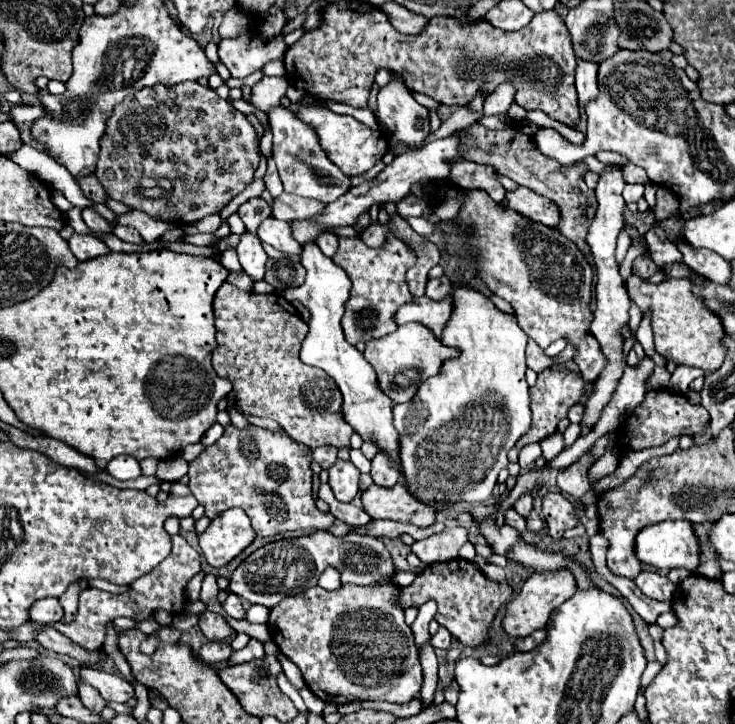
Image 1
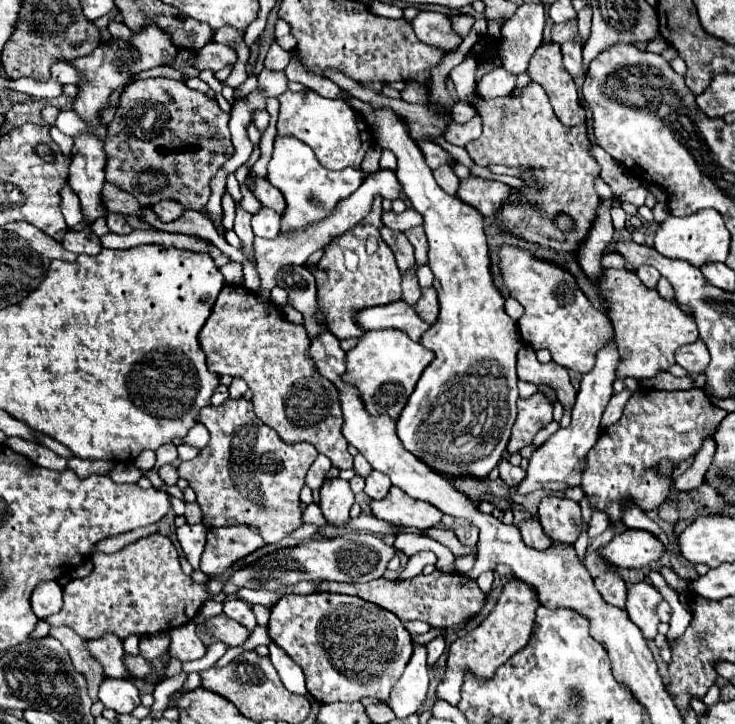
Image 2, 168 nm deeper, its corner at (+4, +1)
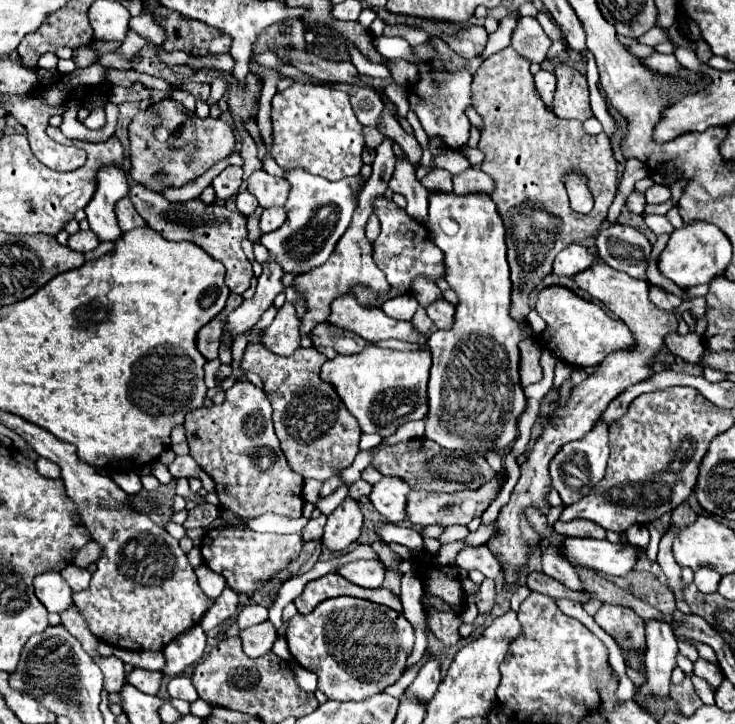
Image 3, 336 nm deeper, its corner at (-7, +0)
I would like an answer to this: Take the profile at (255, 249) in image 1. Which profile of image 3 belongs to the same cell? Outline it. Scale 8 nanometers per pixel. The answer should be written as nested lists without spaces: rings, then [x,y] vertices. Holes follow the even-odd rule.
[[[242,190],[242,192],[236,194],[236,208],[238,208],[244,216],[250,216],[250,214],[254,214],[254,210],[258,208],[258,202],[256,202],[256,198],[254,198],[248,190]]]

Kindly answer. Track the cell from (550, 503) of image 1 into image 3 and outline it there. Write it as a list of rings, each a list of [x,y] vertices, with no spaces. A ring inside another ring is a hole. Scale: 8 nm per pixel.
[[[570,520],[570,522],[556,522],[554,530],[564,536],[578,536],[578,538],[606,538],[606,530],[596,526],[590,520]]]

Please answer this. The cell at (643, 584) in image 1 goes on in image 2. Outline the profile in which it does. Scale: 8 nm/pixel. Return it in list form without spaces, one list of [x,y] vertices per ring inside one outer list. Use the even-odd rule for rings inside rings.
[[[639,581],[639,583],[629,585],[629,589],[627,589],[625,605],[627,605],[629,619],[635,621],[635,625],[643,631],[643,635],[647,639],[655,639],[657,635],[659,619],[655,615],[655,607],[661,601],[663,601],[661,593],[651,583]]]

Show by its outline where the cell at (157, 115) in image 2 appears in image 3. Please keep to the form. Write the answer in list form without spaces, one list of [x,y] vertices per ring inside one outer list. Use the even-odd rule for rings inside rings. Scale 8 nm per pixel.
[[[164,98],[160,102],[154,102],[146,110],[140,110],[128,126],[128,136],[132,162],[130,174],[138,184],[154,192],[164,192],[164,188],[168,186],[180,188],[196,180],[212,164],[224,160],[234,150],[234,132],[226,122],[214,118],[200,120],[196,114],[186,112],[184,106],[174,102],[172,98]],[[158,126],[164,126],[170,132],[166,142],[158,142],[154,138],[154,128]]]

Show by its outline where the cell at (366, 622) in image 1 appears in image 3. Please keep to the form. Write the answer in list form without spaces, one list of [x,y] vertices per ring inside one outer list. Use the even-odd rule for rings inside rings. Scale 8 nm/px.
[[[340,596],[320,602],[312,614],[296,614],[290,622],[286,640],[294,660],[318,676],[318,690],[322,690],[330,700],[364,700],[382,692],[404,674],[406,658],[414,648],[414,628],[400,612],[388,606],[372,604],[362,598]]]

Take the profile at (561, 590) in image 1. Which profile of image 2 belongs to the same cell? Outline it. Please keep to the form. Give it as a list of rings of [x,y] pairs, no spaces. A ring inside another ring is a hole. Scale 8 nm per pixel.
[[[511,579],[503,587],[503,593],[495,605],[495,609],[489,613],[489,617],[483,619],[483,623],[477,629],[469,631],[465,637],[459,637],[455,643],[451,643],[449,659],[447,659],[447,673],[437,687],[437,699],[443,699],[451,705],[459,703],[465,669],[469,669],[471,673],[477,673],[481,677],[493,677],[495,669],[499,665],[503,665],[513,653],[517,653],[517,649],[521,649],[529,641],[533,623],[535,623],[537,605],[541,607],[537,589],[519,579]]]

